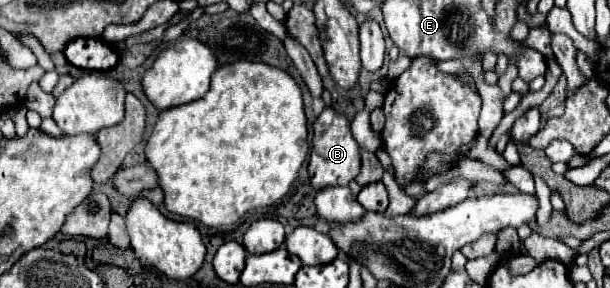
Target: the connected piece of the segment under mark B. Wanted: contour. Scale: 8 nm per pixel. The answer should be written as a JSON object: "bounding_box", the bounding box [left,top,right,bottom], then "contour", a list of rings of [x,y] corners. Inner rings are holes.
{"bounding_box":[309,106,361,190],"contour":[[[327,106],[313,124],[313,148],[309,156],[309,178],[315,190],[323,186],[347,186],[361,170],[359,144],[351,134],[351,124],[345,114]]]}

